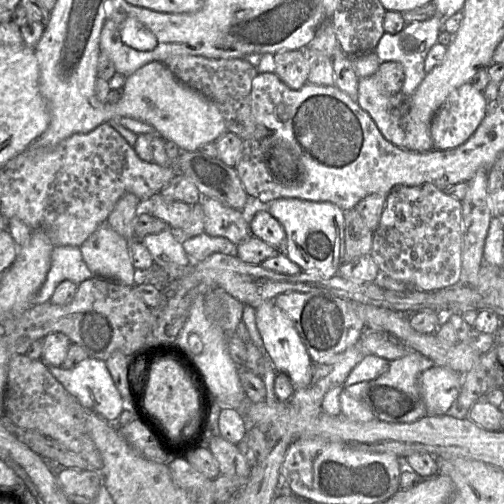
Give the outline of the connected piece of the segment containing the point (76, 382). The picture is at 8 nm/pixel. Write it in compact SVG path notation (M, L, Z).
M89 357L71 369L65 369L62 366L48 366L48 368L51 374L83 407L117 426L117 419L125 409L125 401L116 388L105 361Z

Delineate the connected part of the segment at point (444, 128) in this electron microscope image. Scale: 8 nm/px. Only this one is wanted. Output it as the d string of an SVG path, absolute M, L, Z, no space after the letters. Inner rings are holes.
M468 82L454 89L430 122L434 149L454 149L476 131L489 111L482 91Z

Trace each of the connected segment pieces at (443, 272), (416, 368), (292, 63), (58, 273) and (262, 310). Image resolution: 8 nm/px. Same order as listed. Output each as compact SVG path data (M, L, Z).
M432 184L395 187L387 195L370 255L380 272L414 289L432 291L461 281L461 201Z
M409 350L403 357L388 360L376 354L365 356L349 373L340 394L341 414L353 421L379 420L412 423L427 415L418 379L433 363L421 353Z
M285 50L274 54L275 73L289 88L298 90L307 83L309 64L303 50Z
M57 246L51 253L51 265L47 277L34 298L34 305L50 301L56 287L64 280L76 285L92 278L94 274L82 258L80 248L76 246Z
M273 300L256 307L256 324L265 350L278 373L286 374L296 389L307 387L312 379L313 361L293 321Z

